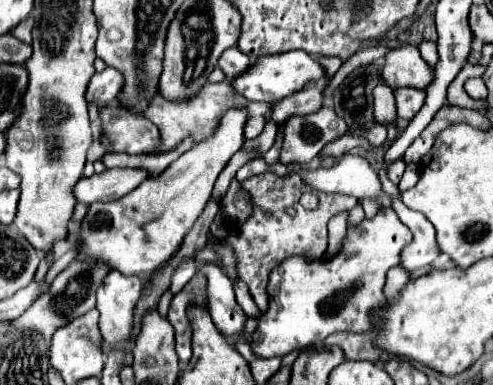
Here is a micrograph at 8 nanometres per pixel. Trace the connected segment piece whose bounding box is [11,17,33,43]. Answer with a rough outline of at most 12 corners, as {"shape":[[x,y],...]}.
{"shape":[[33,19],[19,23],[11,33],[23,43],[31,43]]}

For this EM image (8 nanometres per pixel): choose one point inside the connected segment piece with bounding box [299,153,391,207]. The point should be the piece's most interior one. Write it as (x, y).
(354, 176)

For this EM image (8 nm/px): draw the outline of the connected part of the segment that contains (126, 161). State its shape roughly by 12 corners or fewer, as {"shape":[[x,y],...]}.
{"shape":[[185,137],[175,149],[153,155],[103,155],[105,167],[141,167],[157,177],[187,149]]}

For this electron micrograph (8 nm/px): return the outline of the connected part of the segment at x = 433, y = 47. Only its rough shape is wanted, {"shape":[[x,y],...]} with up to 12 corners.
{"shape":[[423,41],[419,50],[427,65],[435,67],[439,61],[437,44]]}

